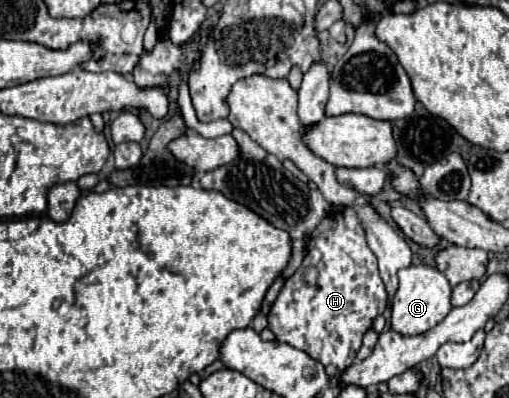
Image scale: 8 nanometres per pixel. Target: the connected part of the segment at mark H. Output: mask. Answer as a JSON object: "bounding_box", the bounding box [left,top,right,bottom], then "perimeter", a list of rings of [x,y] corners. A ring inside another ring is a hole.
{"bounding_box":[268,208,388,376],"perimeter":[[[344,208],[342,212],[334,212],[326,216],[320,222],[320,228],[316,228],[310,234],[306,248],[308,252],[302,260],[302,266],[286,280],[282,292],[278,294],[268,314],[268,328],[274,332],[278,342],[286,342],[286,344],[292,344],[294,348],[308,352],[314,360],[324,364],[330,376],[338,376],[354,362],[356,352],[362,344],[362,336],[366,334],[366,330],[370,330],[374,318],[386,310],[388,294],[376,268],[376,256],[368,248],[364,230],[360,228],[360,222],[356,218],[356,212],[352,212],[352,208]],[[308,266],[316,266],[320,272],[316,286],[308,286],[302,282],[302,272]]]}

